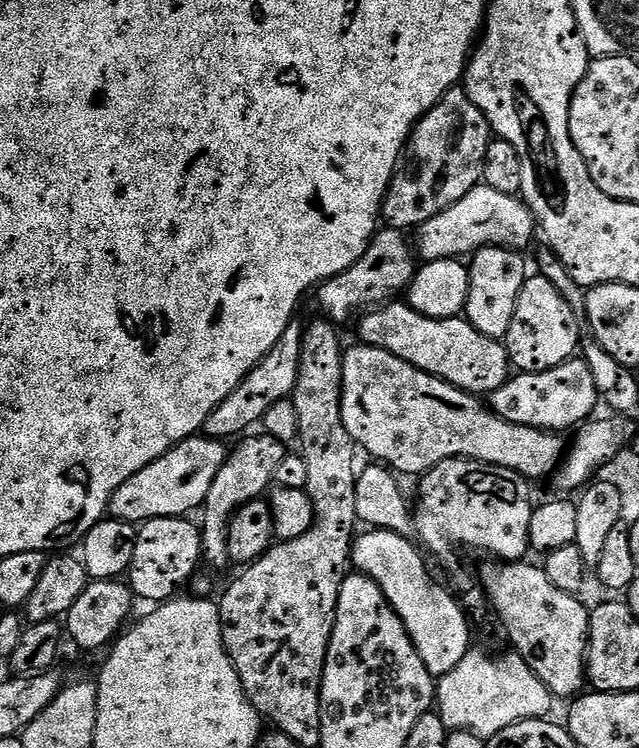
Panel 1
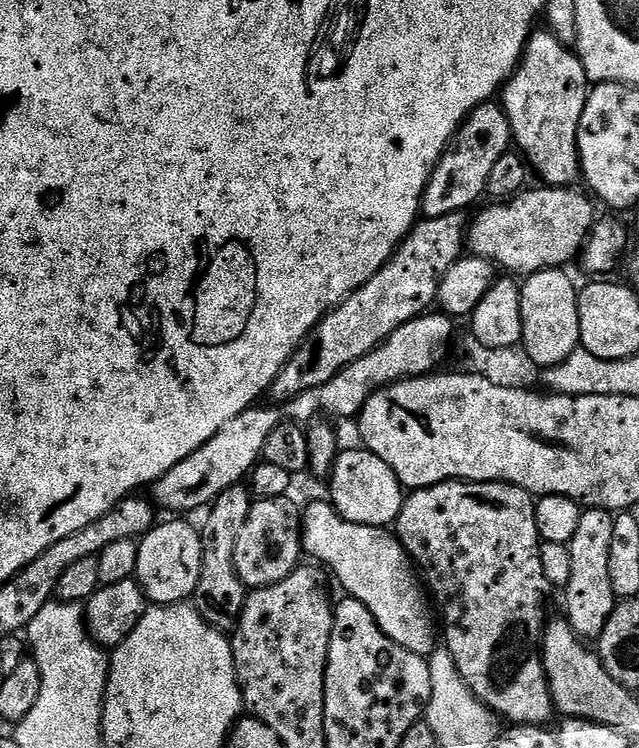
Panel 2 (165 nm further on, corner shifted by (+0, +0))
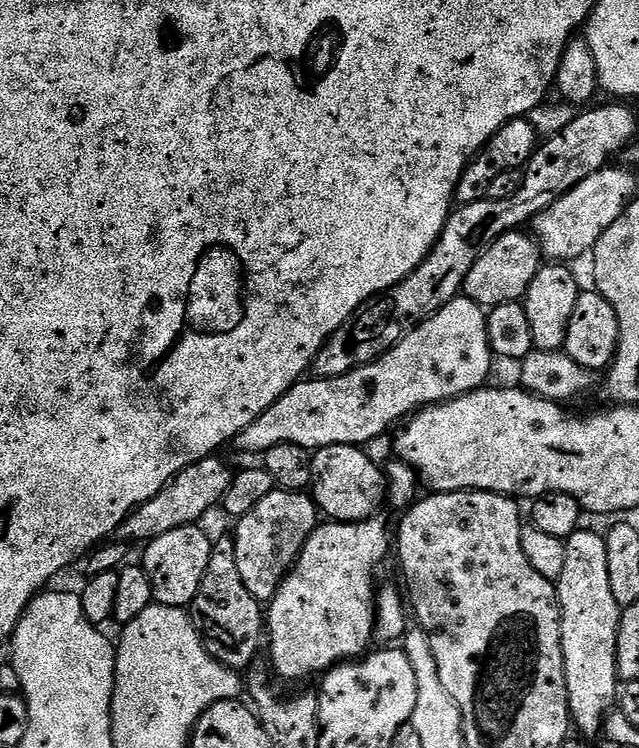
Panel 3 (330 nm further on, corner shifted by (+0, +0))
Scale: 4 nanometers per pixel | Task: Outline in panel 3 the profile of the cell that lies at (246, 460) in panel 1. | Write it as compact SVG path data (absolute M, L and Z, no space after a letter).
M231 535L213 543L210 566L206 566L202 586L192 600L190 612L198 621L200 637L209 654L227 668L247 670L257 659L256 651L262 648L262 637L266 632L266 612L261 601L256 600L250 590L246 590L242 574L238 574L238 562L234 558L235 545L236 541Z

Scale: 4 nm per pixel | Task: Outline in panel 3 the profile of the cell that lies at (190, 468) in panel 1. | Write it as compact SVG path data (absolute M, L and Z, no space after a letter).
M461 294L423 320L374 363L329 380L305 378L286 390L270 410L240 432L238 445L244 452L257 454L279 444L297 444L309 450L335 444L368 446L387 428L395 429L421 408L485 387L492 363L488 312Z

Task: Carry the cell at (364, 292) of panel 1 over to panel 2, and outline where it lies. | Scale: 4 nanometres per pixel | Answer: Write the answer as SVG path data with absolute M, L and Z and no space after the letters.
M464 212L446 214L442 218L420 218L412 225L411 232L396 246L395 252L388 261L365 281L364 285L351 292L343 302L336 305L332 311L325 313L315 327L304 337L298 347L292 352L282 370L274 378L270 387L270 396L280 406L287 405L289 400L302 394L306 390L314 390L326 382L330 382L344 368L349 368L358 358L370 354L401 324L410 322L418 316L423 316L429 311L428 307L436 304L436 294L440 279L454 261L460 259L466 248L466 216Z

